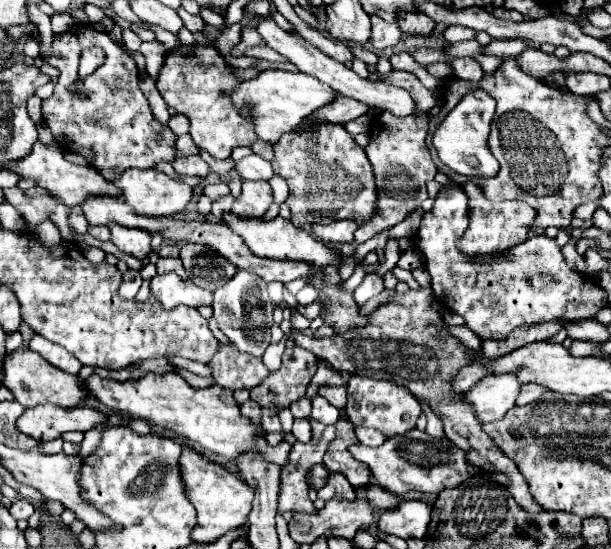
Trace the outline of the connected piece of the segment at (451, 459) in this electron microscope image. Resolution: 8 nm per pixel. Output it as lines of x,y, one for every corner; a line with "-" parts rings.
412,430
404,436
386,438
384,444
376,448
368,448
358,442
358,444
352,444
348,450
356,460
370,466
372,478
378,486
398,496
402,496
408,490
440,494
444,488
454,488
456,484
462,484
470,476
478,474
474,468
468,468
468,462
464,460
464,452
460,452
458,448
452,448
452,444
448,444
446,438
436,440
426,436
420,430

